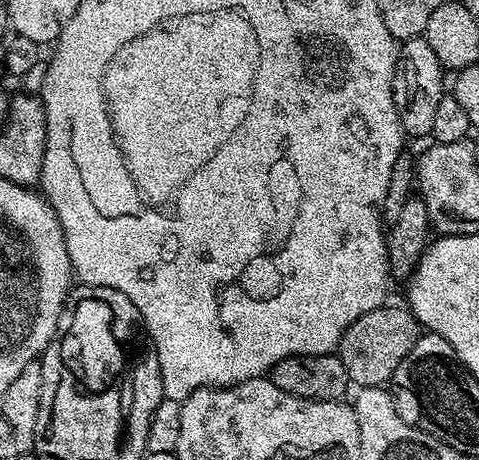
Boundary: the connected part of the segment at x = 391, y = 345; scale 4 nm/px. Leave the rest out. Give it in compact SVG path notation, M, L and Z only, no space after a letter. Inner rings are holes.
M387 304L357 318L344 332L336 353L355 387L385 387L393 379L396 368L400 368L400 360L412 352L419 336L419 324L409 309Z

